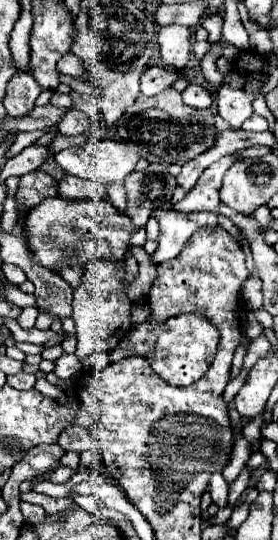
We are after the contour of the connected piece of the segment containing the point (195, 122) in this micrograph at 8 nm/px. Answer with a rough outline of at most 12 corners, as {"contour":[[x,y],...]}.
{"contour":[[176,89],[140,95],[118,137],[184,165],[216,141],[214,113]]}

